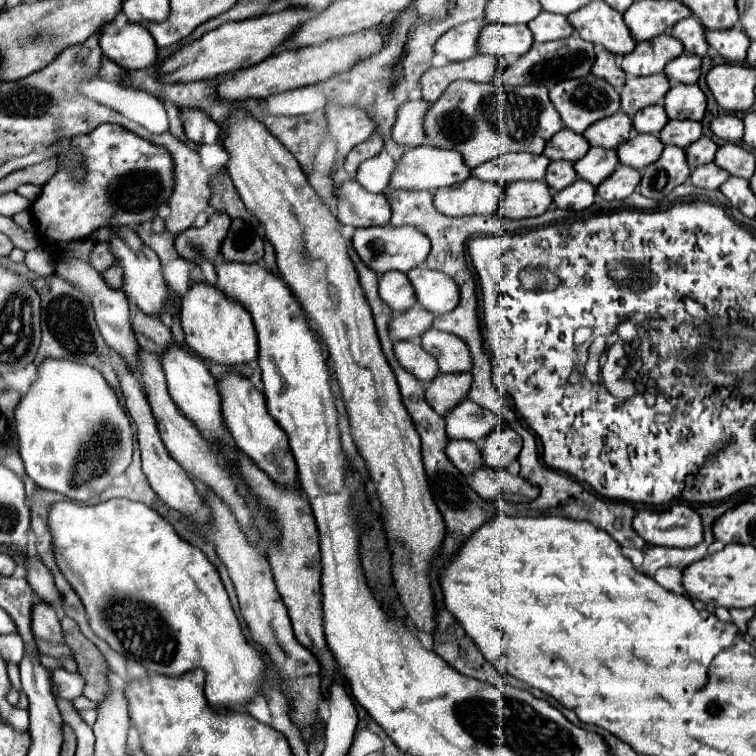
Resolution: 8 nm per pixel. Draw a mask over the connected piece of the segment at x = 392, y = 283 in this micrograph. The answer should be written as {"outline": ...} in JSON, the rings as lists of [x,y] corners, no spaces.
{"outline":[[[388,272],[380,280],[380,298],[394,310],[394,314],[406,312],[416,304],[412,284],[402,272]]]}

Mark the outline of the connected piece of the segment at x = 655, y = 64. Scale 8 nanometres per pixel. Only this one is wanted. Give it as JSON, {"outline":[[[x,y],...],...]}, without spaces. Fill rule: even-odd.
{"outline":[[[670,32],[654,36],[650,40],[642,40],[630,54],[622,56],[620,68],[628,76],[650,76],[662,72],[664,66],[684,54],[684,46],[680,40],[674,40]]]}

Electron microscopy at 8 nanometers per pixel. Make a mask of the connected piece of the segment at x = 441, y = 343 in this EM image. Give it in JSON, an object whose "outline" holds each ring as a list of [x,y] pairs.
{"outline":[[[430,328],[426,334],[422,334],[422,348],[438,358],[438,366],[442,374],[472,370],[470,348],[454,334]]]}

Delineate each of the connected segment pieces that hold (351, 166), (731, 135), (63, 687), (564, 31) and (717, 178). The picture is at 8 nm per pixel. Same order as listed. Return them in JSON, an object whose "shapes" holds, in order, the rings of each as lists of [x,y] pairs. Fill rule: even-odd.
{"shapes":[[[[376,132],[374,136],[370,136],[368,140],[364,140],[362,144],[358,144],[358,146],[354,146],[352,148],[352,152],[348,154],[348,158],[346,158],[346,162],[344,162],[344,170],[348,172],[348,174],[352,174],[354,176],[354,172],[356,172],[356,168],[358,168],[358,164],[362,162],[362,160],[368,160],[368,158],[372,158],[372,156],[376,156],[380,150],[382,150],[382,136]]],[[[724,114],[724,116],[718,116],[718,118],[712,120],[710,130],[712,130],[718,138],[722,138],[722,140],[742,142],[744,122],[742,122],[742,118],[734,116],[734,114]]],[[[64,668],[60,670],[54,670],[52,672],[52,680],[54,680],[54,690],[60,698],[66,698],[66,700],[74,700],[82,694],[84,686],[86,686],[86,680],[80,672],[68,672]]],[[[540,12],[534,20],[528,22],[528,26],[530,26],[536,42],[568,38],[574,32],[574,28],[566,16],[552,14],[552,12]]],[[[710,162],[710,164],[702,164],[702,166],[694,168],[690,180],[692,180],[694,186],[702,186],[702,188],[716,190],[716,188],[720,188],[728,180],[728,176],[730,174],[726,170],[718,168],[714,162]]]]}

